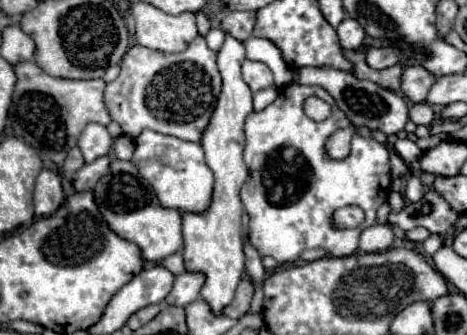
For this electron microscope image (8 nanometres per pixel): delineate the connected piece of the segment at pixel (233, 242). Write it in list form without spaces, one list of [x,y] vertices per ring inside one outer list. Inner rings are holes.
[[[225,35],[225,43],[217,51],[217,67],[223,79],[223,87],[211,115],[207,129],[201,135],[201,147],[205,151],[207,167],[215,175],[215,187],[211,205],[201,213],[185,213],[183,215],[183,259],[187,271],[201,271],[207,275],[205,285],[201,289],[201,297],[211,305],[213,311],[221,313],[225,305],[231,303],[235,289],[243,275],[243,233],[241,233],[241,199],[239,189],[249,177],[249,169],[243,161],[245,133],[243,123],[245,117],[253,111],[253,91],[241,77],[241,63],[245,59],[245,47],[233,35]]]

